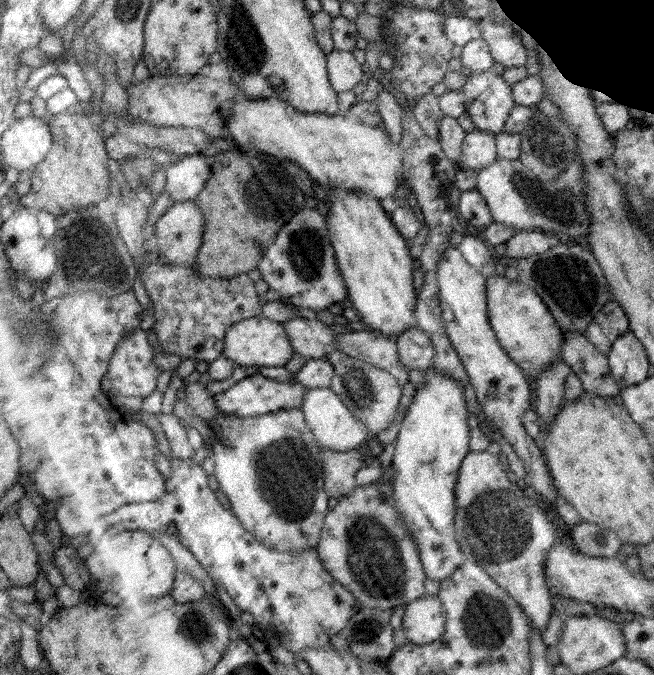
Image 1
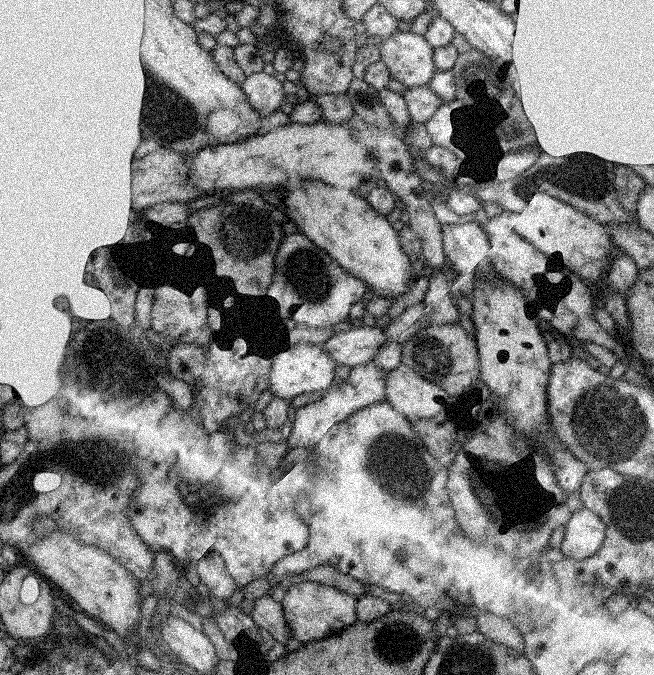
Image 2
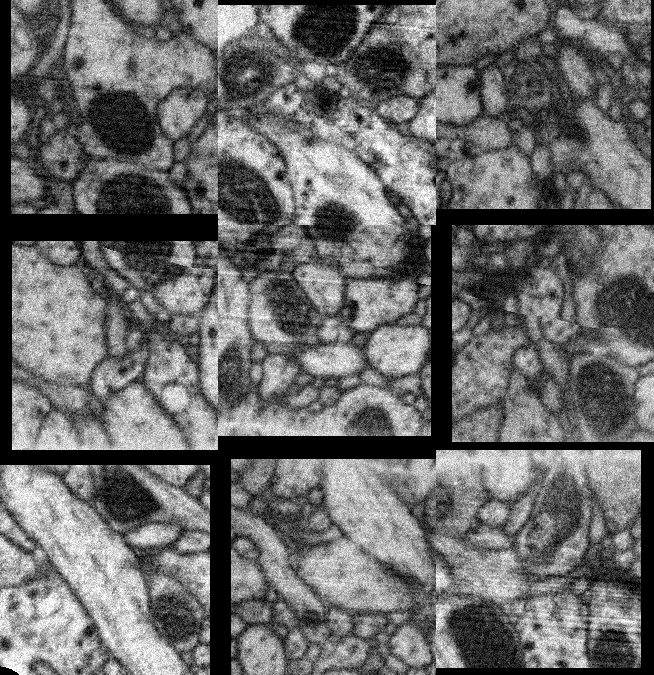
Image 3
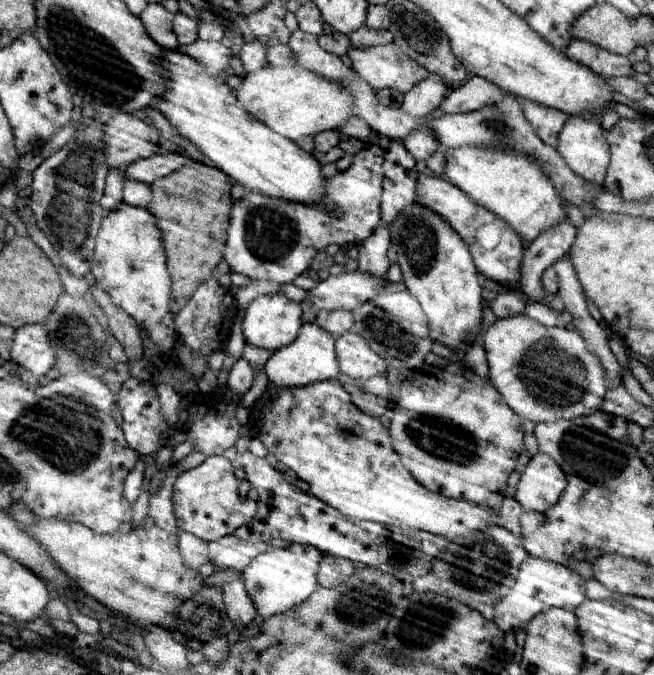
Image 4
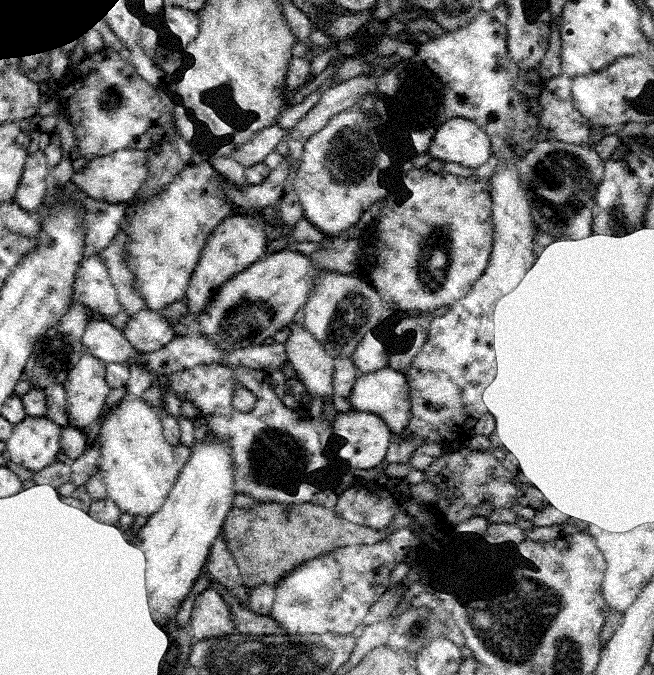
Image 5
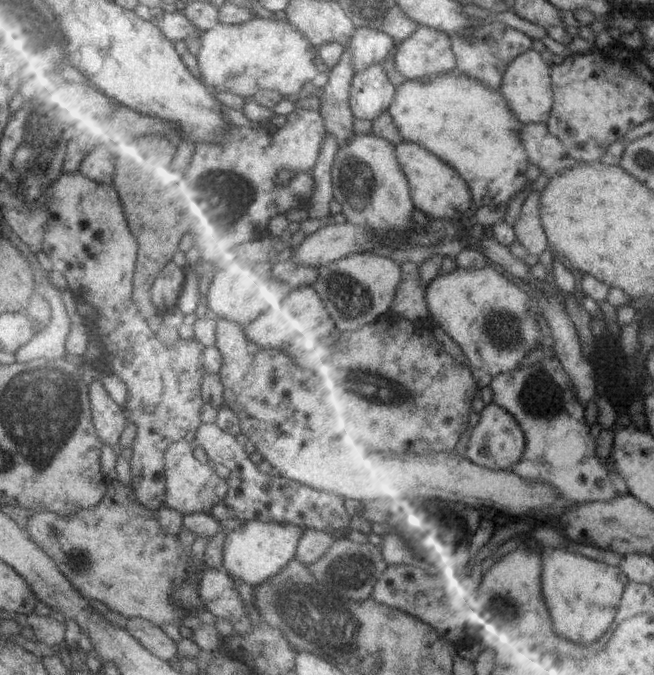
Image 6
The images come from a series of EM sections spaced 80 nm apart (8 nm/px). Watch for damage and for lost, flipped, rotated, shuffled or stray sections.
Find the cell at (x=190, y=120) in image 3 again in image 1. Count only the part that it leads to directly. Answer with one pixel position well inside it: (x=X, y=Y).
(x=424, y=621)

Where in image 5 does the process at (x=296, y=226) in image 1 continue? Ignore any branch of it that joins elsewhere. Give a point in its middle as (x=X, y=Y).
(x=276, y=455)

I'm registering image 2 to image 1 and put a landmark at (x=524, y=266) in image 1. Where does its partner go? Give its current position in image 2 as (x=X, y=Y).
(x=507, y=195)

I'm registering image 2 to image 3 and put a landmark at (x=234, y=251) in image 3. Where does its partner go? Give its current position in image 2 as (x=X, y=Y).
(x=507, y=409)

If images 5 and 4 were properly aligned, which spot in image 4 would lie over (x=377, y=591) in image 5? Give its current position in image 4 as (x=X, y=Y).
(x=122, y=304)

